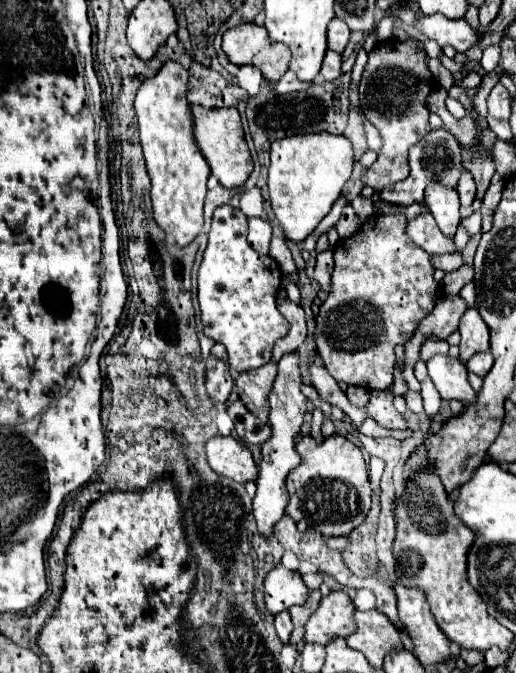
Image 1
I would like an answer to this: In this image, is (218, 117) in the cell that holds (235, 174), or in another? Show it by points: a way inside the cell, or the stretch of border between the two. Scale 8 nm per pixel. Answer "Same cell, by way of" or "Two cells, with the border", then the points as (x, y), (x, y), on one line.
Same cell, by way of (225, 153)

